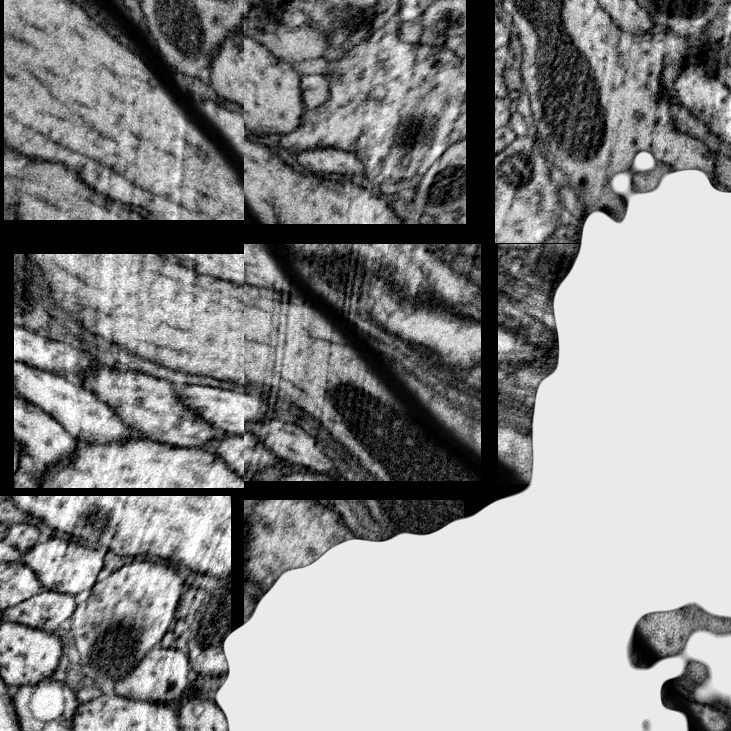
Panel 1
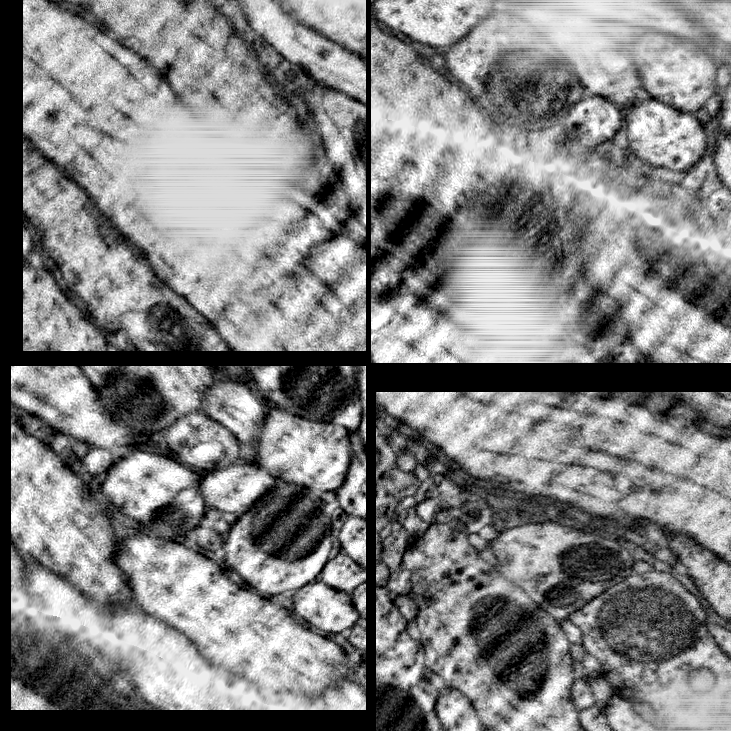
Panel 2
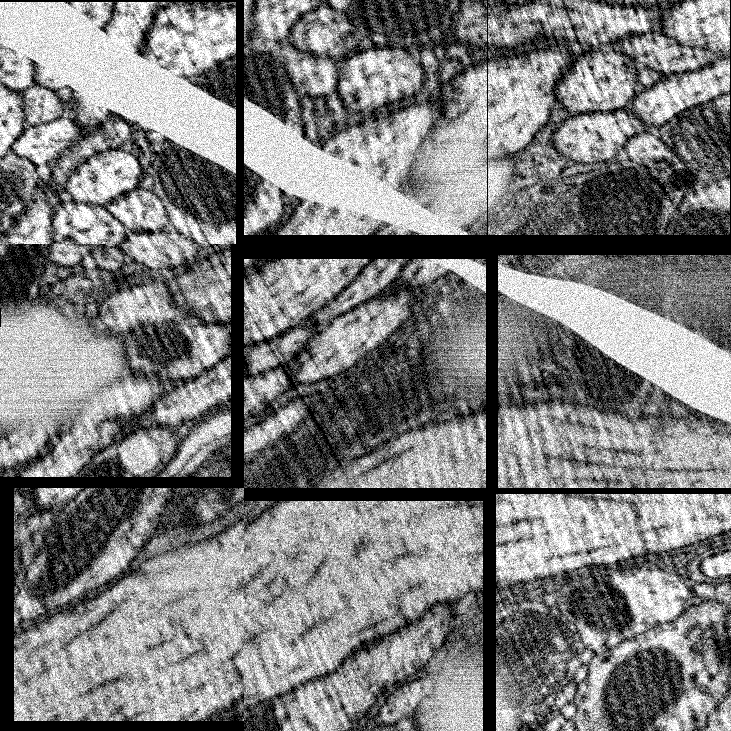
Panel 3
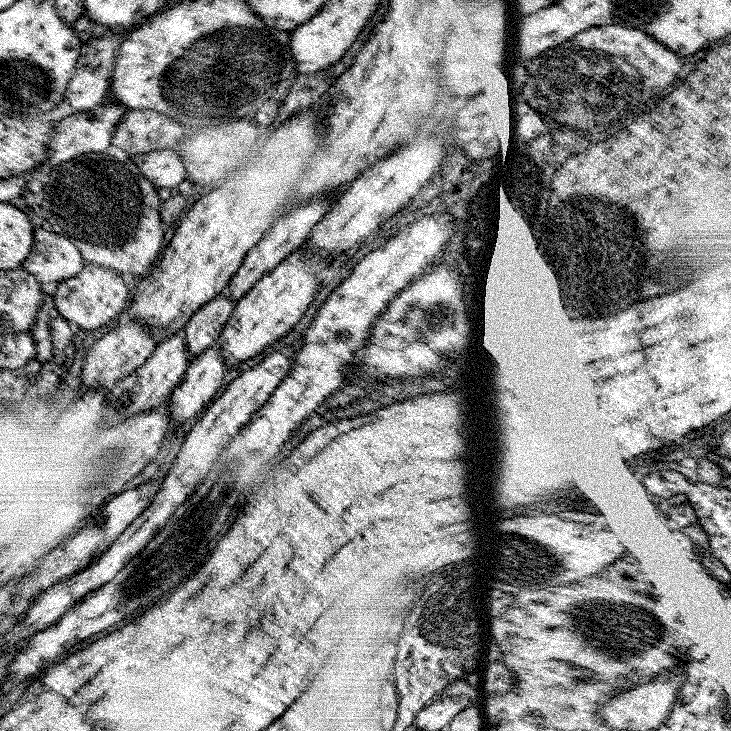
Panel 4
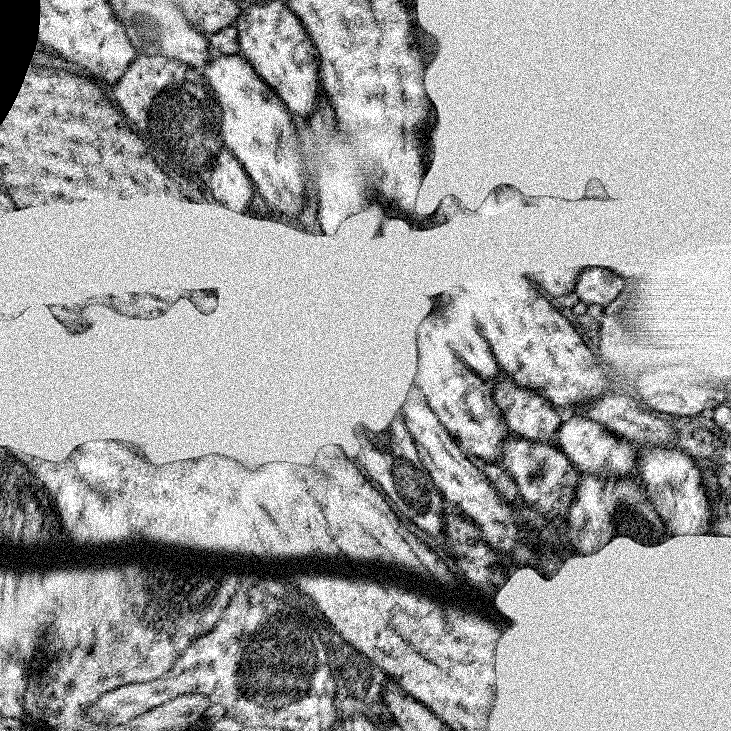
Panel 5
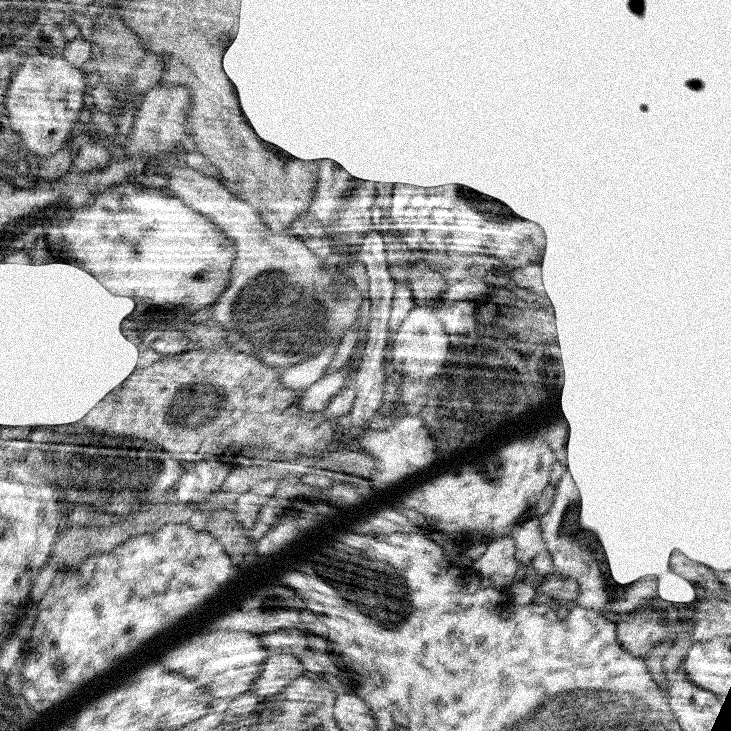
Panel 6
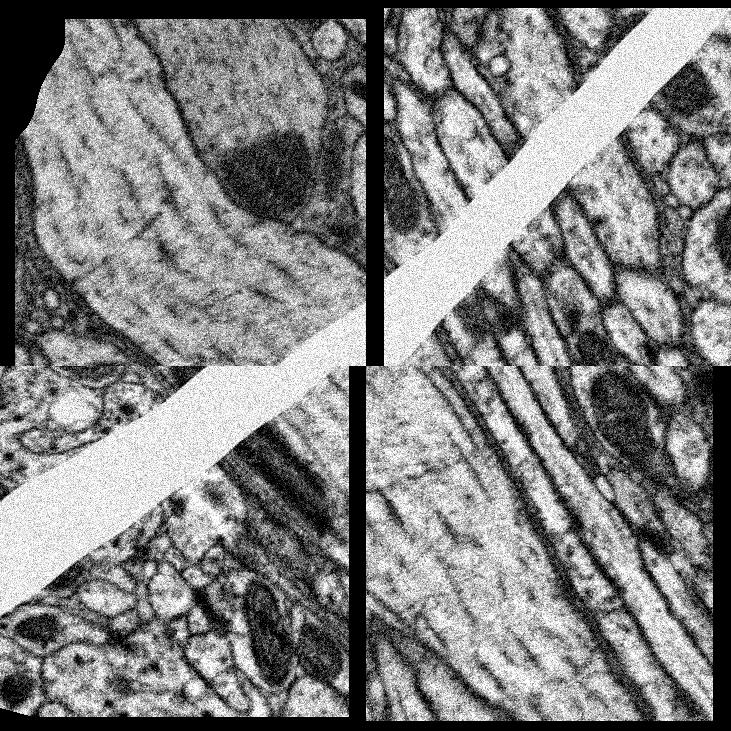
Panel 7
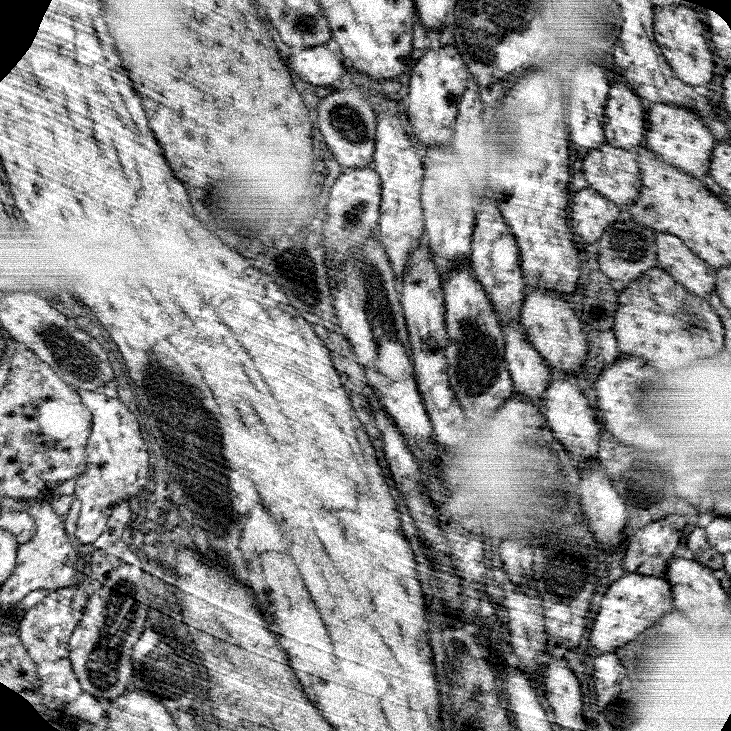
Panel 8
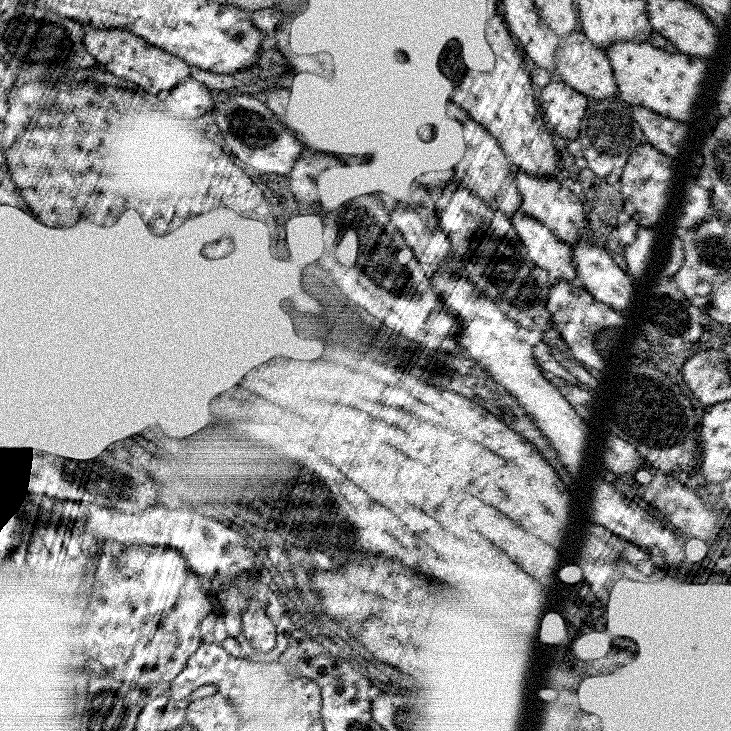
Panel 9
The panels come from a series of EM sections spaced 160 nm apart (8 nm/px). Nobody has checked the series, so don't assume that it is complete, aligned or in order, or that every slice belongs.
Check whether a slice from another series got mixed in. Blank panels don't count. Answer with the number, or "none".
6

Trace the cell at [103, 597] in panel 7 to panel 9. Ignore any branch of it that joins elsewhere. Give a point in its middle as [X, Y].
[216, 717]

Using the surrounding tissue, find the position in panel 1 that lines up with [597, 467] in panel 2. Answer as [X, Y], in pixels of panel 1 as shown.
[466, 308]

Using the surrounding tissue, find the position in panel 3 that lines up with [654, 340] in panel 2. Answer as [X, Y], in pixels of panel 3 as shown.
[553, 371]

